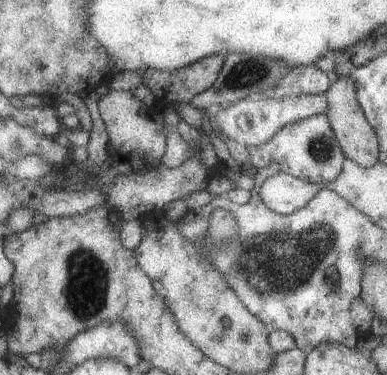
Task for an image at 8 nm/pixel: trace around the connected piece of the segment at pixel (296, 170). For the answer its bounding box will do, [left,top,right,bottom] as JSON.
[247,114,345,184]

